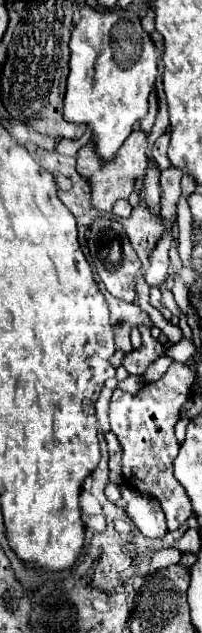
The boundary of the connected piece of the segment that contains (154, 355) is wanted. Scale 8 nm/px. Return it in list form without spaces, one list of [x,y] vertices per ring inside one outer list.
[[[143,329],[143,345],[139,349],[129,351],[123,357],[123,367],[129,371],[129,375],[141,377],[147,371],[147,367],[161,355],[165,355],[165,345],[161,345],[157,339],[153,339],[149,329]]]

